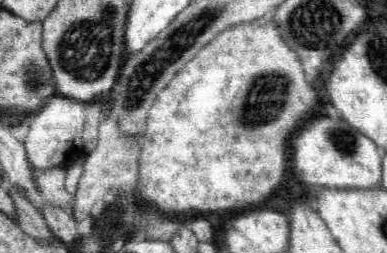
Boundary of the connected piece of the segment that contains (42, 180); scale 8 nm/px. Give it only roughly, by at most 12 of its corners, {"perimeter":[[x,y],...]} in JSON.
{"perimeter":[[33,169],[35,185],[53,206],[73,207],[65,186],[66,169]]}

